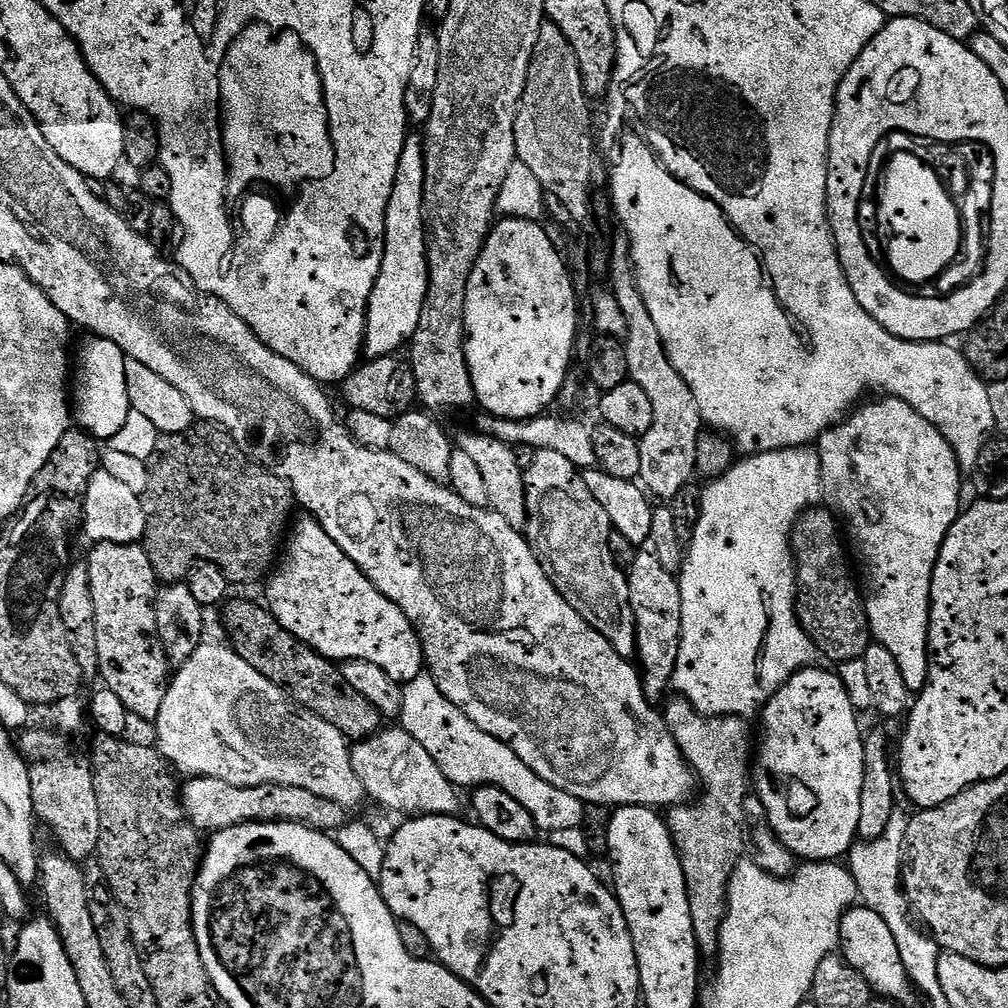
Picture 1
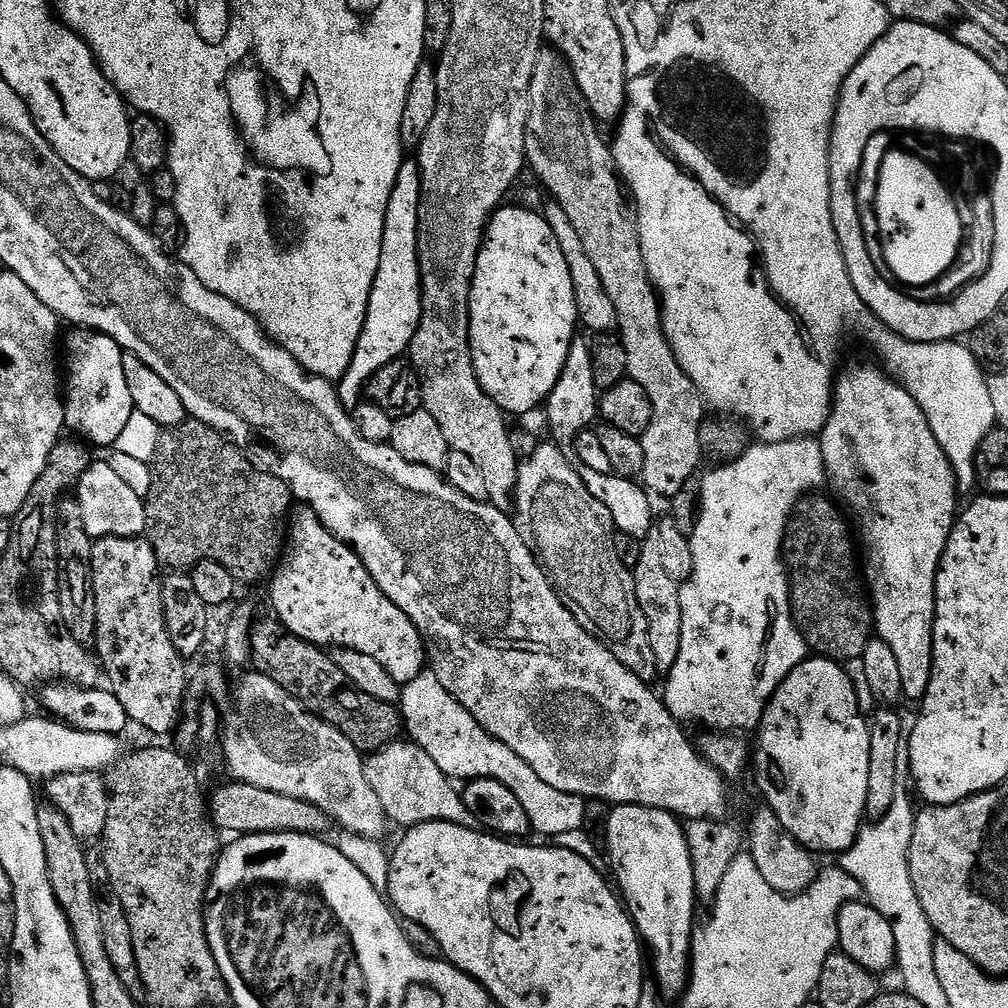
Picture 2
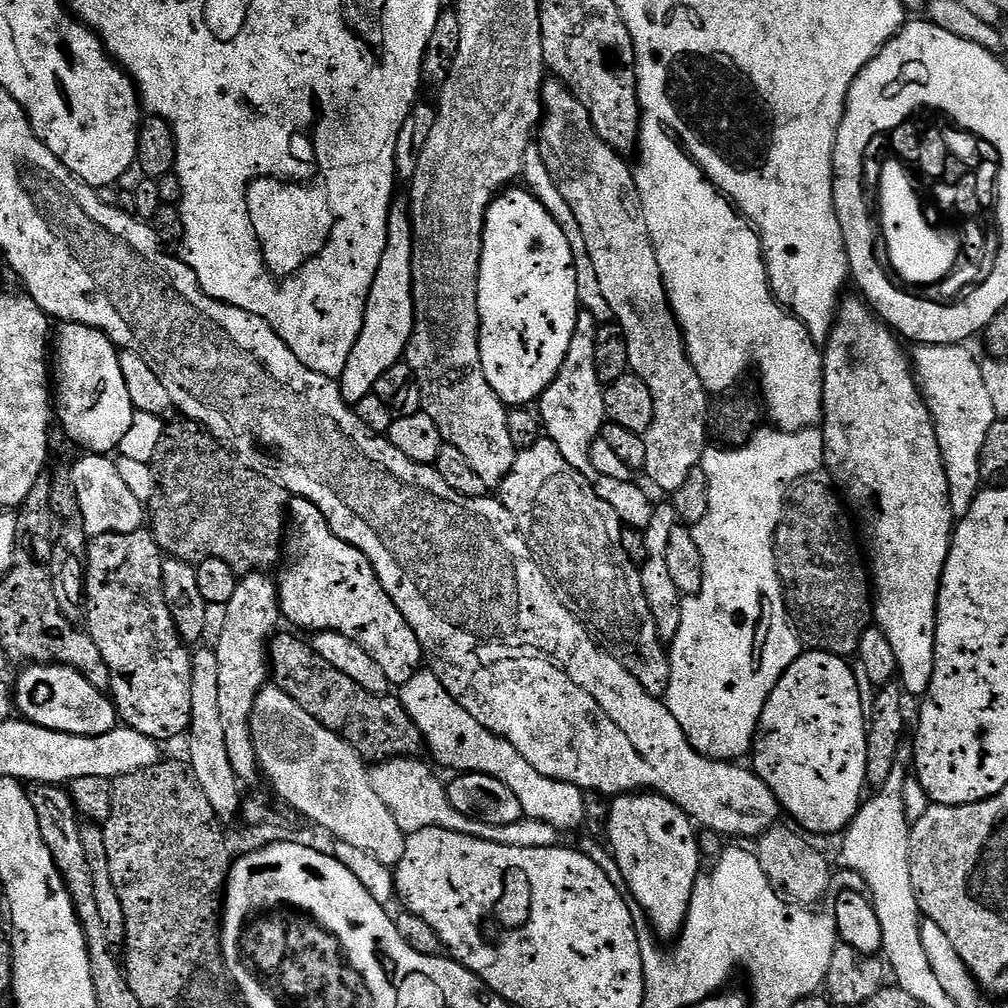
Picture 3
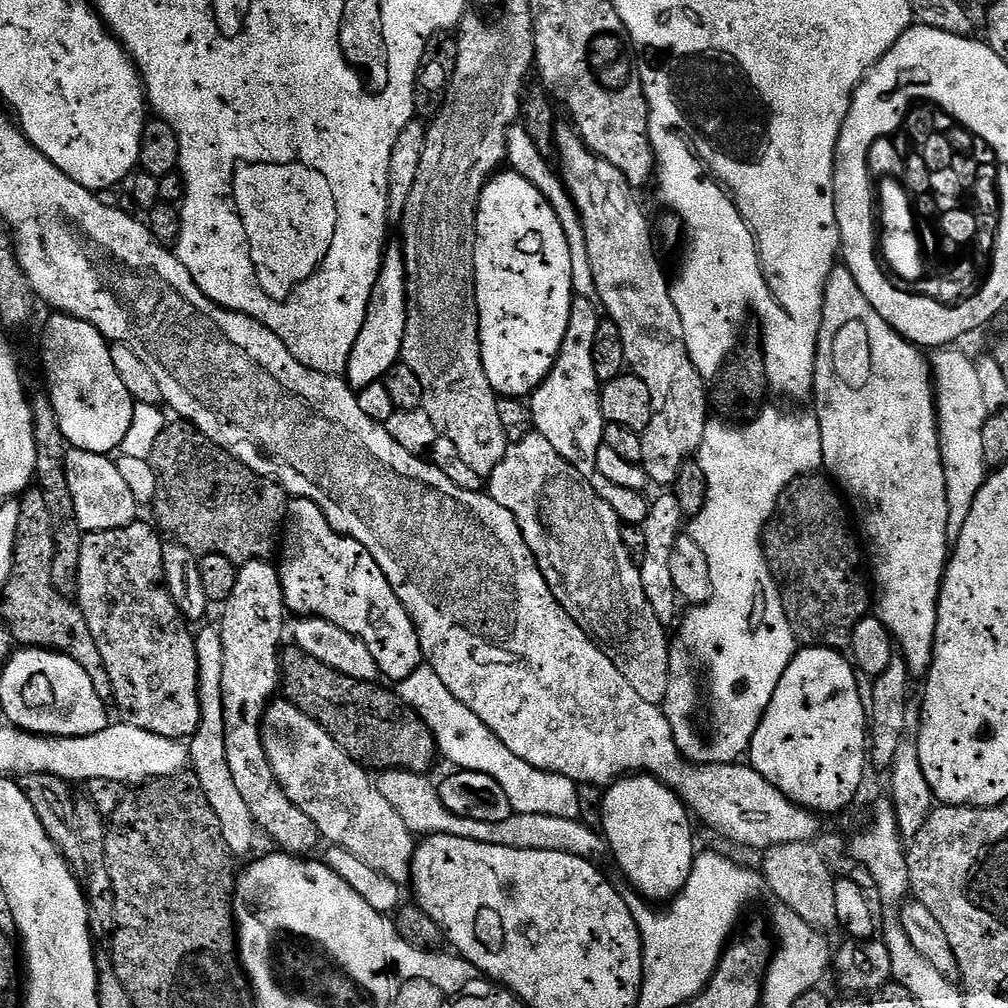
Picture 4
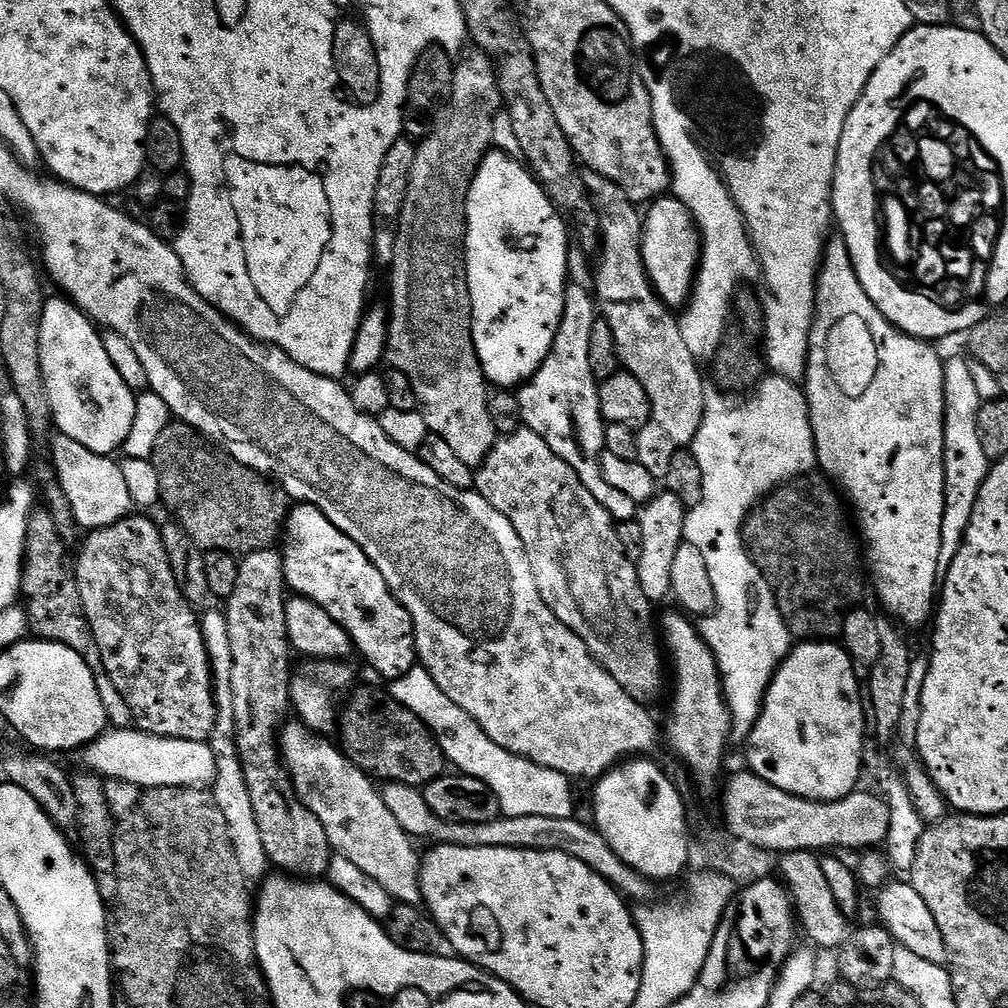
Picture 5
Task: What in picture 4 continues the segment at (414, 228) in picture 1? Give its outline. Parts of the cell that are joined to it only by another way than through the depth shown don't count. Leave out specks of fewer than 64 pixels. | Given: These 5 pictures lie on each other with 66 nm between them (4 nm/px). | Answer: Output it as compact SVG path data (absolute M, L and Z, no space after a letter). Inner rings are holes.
M389 243L380 262L376 285L372 287L372 297L366 310L366 322L362 322L362 330L358 330L358 342L354 342L354 350L350 350L350 362L346 373L349 388L359 390L371 384L378 384L388 375L390 369L400 360L407 317L404 250L399 243Z

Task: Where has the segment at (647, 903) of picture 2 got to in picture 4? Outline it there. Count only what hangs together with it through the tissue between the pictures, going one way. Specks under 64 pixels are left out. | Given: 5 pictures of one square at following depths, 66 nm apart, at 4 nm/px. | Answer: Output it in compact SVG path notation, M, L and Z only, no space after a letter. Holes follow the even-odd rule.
M629 774L609 785L603 793L602 835L629 885L645 900L667 901L686 886L698 847L692 841L693 817L676 793L655 776Z

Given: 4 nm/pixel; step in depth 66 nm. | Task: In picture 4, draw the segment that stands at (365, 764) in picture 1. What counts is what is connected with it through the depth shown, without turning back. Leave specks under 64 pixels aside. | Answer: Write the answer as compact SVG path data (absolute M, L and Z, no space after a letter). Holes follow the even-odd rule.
M391 768L388 772L380 772L374 783L377 790L394 806L394 814L406 822L408 829L417 837L453 836L466 838L483 844L506 846L510 850L550 850L558 854L570 854L583 860L595 861L596 856L605 855L606 841L599 831L586 827L580 819L554 818L554 814L522 814L515 813L506 822L474 822L464 816L450 814L446 806L442 806L440 793L435 783L428 781L427 775L419 772L404 772L400 768Z

